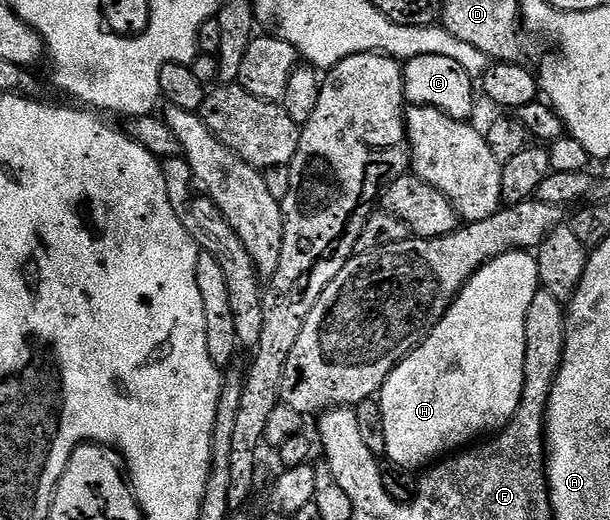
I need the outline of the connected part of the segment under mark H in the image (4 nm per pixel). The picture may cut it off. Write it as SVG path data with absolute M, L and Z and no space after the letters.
M533 252L494 257L471 275L426 340L390 372L376 402L382 411L387 444L384 457L391 466L418 471L506 428L524 391L524 315L539 288L538 258Z

